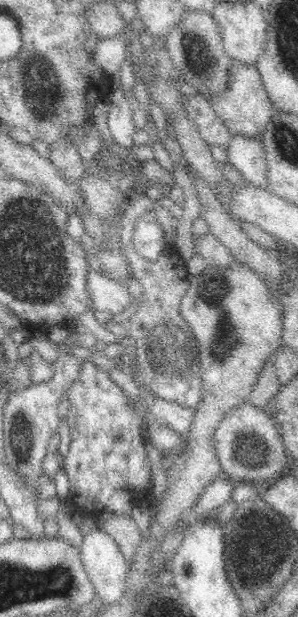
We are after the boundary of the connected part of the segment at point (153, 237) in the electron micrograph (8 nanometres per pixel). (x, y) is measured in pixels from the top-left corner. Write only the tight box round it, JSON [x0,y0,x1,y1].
[133,212,162,262]

